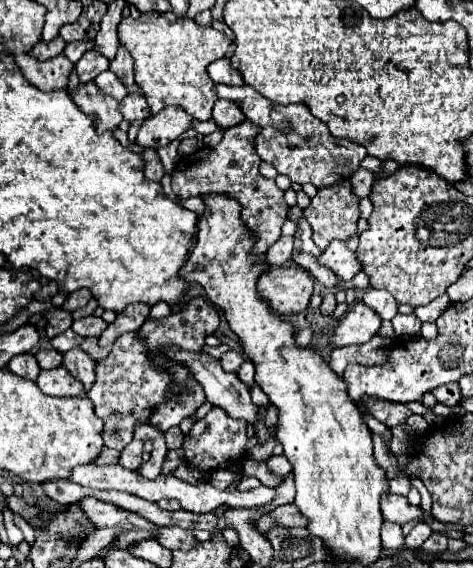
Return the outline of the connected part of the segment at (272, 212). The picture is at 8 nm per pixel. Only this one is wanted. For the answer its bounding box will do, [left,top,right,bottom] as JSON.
[171,119,289,255]

